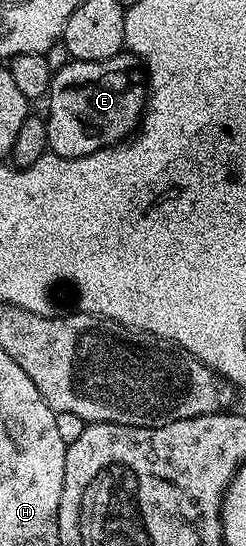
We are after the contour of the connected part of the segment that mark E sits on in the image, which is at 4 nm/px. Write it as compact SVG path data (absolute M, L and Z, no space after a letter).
M130 51L100 61L71 60L51 79L45 112L48 150L58 157L84 157L128 140L143 119L148 92L145 70Z

